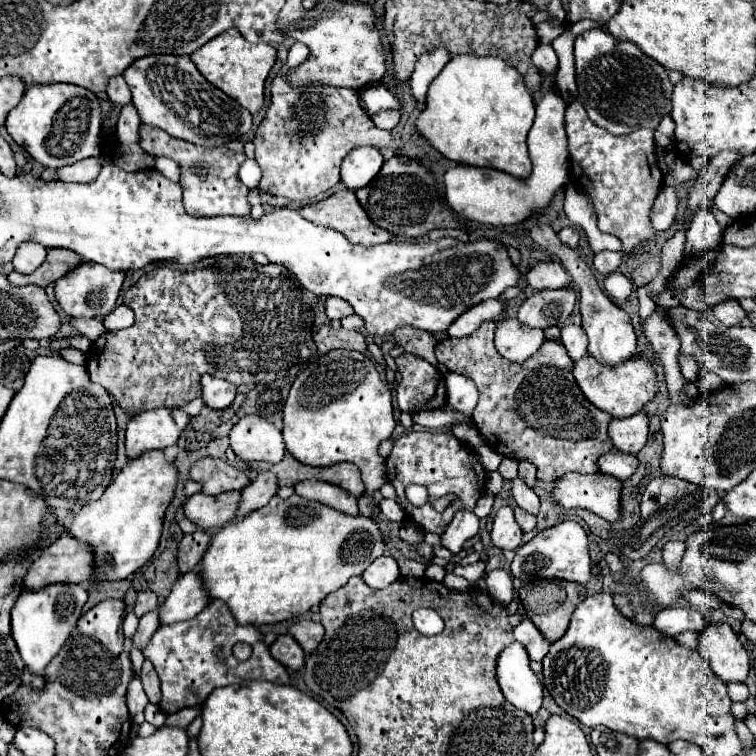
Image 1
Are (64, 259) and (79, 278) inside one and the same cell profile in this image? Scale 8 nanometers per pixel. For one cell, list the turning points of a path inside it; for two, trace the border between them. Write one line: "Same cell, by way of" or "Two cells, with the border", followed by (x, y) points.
Two cells, with the border (55, 283), (85, 262)

